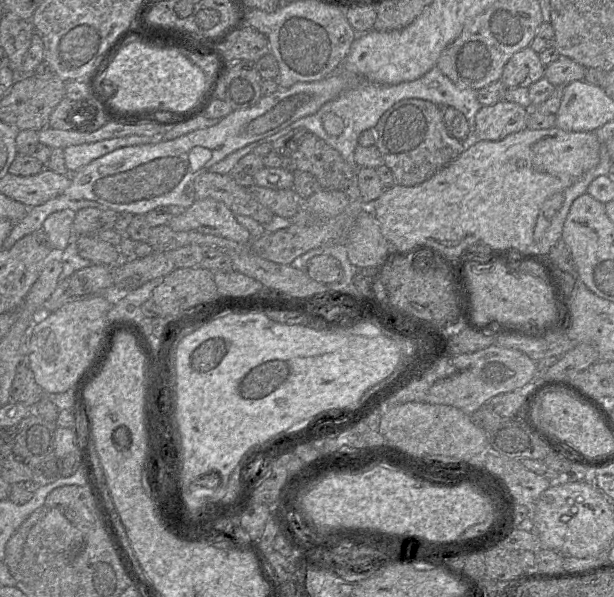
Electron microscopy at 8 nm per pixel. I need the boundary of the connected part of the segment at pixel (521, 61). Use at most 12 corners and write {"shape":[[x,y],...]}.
{"shape":[[530,46],[503,68],[506,88],[529,87],[544,77],[545,66]]}

